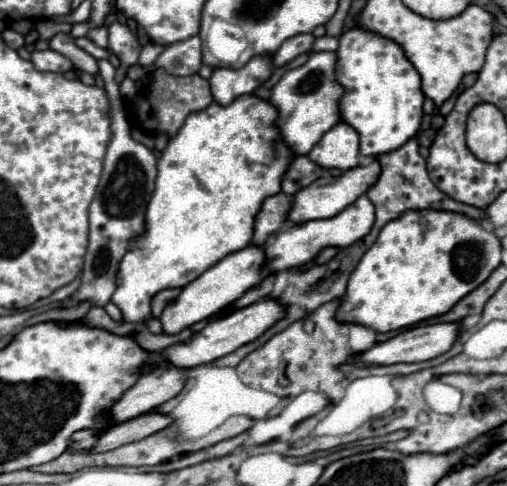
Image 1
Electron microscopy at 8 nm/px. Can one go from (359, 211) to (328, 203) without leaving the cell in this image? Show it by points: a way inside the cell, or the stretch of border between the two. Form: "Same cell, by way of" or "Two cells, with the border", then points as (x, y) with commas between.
Two cells, with the border (289, 224), (303, 224), (307, 221), (334, 217), (337, 213), (343, 211), (345, 207), (359, 199), (361, 195), (367, 194)

